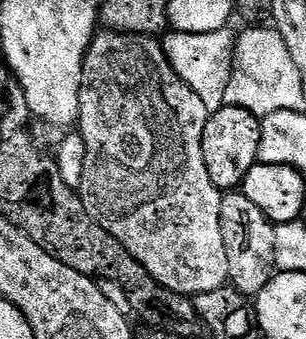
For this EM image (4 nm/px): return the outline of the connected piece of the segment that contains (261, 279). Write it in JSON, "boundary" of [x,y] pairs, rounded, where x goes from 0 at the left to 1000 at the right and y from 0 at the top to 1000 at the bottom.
{"boundary":[[[748,563],[722,587],[722,678],[729,732],[742,740],[745,838],[797,876],[827,882],[899,811],[895,661],[784,563]]]}

